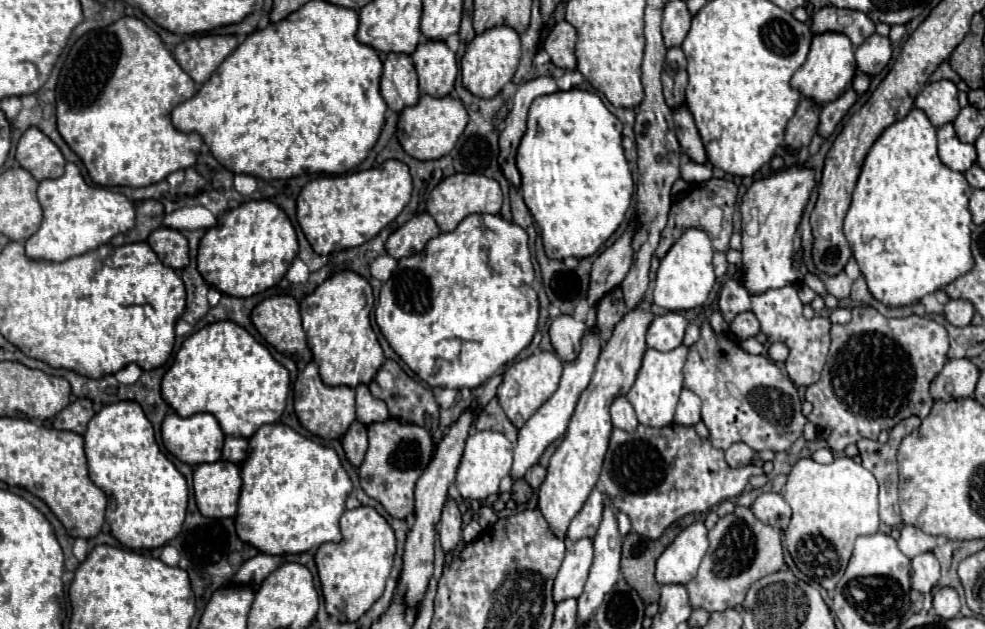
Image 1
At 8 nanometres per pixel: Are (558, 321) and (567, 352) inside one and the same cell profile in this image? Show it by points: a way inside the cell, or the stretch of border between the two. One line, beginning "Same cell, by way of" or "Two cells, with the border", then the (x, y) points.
Same cell, by way of (557, 337)

